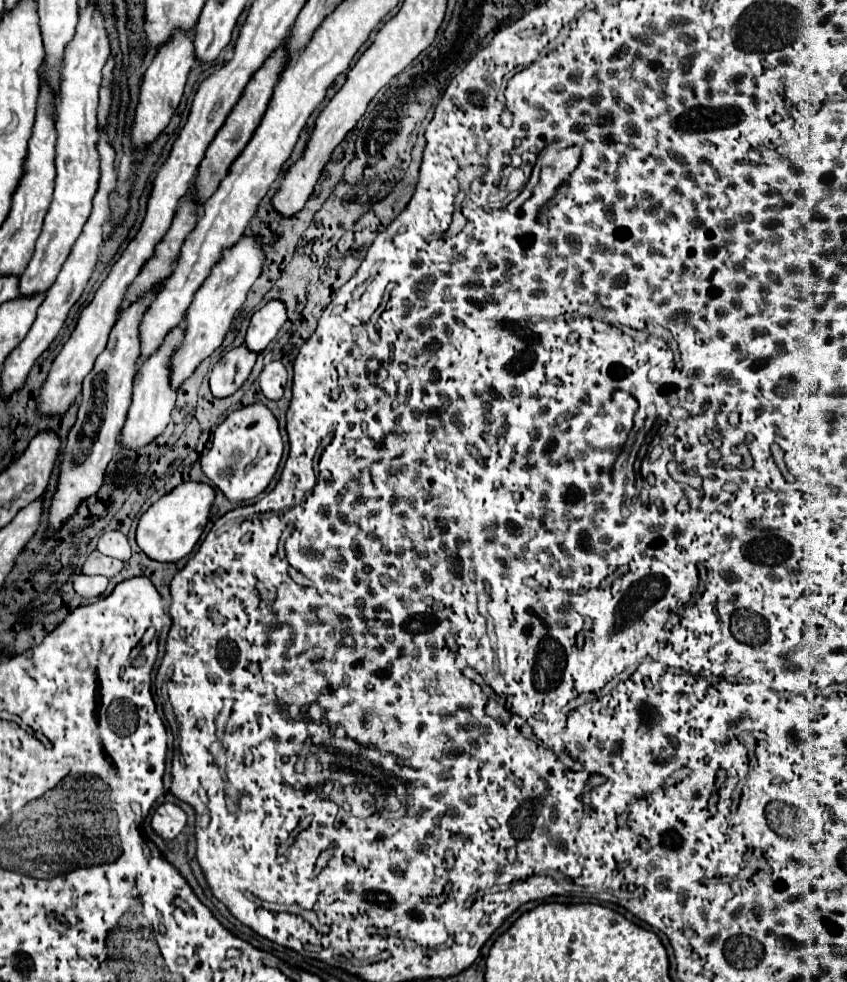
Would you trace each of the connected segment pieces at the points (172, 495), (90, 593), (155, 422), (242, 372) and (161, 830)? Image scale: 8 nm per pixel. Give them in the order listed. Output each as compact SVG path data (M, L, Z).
M184 482L176 486L172 492L164 494L140 518L136 542L142 548L142 552L146 552L150 558L158 562L176 562L188 556L208 524L214 496L216 490L204 482Z
M80 574L74 580L74 590L84 596L84 598L96 598L100 594L104 594L104 590L108 588L108 580L104 576L86 576Z
M184 320L182 324L178 324L174 330L170 330L170 334L164 338L162 346L146 356L134 376L134 396L132 396L132 404L128 410L128 418L126 424L122 428L122 436L120 436L120 444L128 446L128 448L140 448L148 442L152 442L156 436L160 436L164 432L164 428L170 422L170 412L174 408L174 400L176 400L176 390L174 386L170 386L170 358L172 354L178 350L180 342L184 338Z
M244 344L226 352L210 374L212 394L218 398L226 398L234 394L244 384L244 380L250 376L256 364L256 356L258 354L254 354L252 350L246 350Z
M174 802L162 804L152 816L152 828L162 838L176 838L188 822L188 814Z

